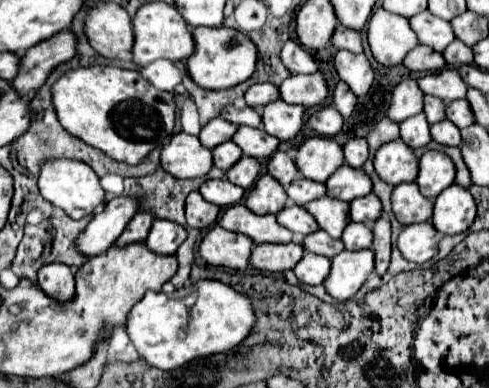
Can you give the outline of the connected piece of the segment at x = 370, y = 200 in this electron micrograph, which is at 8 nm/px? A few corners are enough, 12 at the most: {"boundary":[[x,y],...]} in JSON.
{"boundary":[[374,193],[350,203],[350,221],[372,227],[380,217]]}

